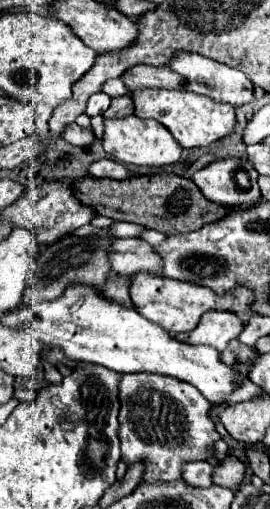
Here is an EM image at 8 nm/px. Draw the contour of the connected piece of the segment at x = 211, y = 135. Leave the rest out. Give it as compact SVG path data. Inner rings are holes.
M144 88L132 92L136 116L138 118L154 118L164 124L176 142L182 148L196 148L196 146L210 146L212 142L228 136L236 126L234 106L224 102L214 102L212 98L204 98L196 92L186 90L162 90L162 88Z

